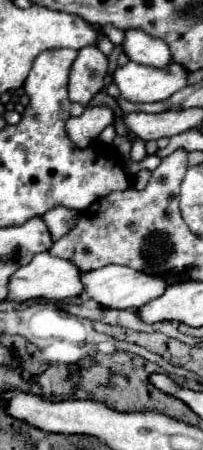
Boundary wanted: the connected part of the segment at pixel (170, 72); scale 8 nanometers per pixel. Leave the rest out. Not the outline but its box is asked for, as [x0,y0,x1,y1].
[112,60,186,102]

